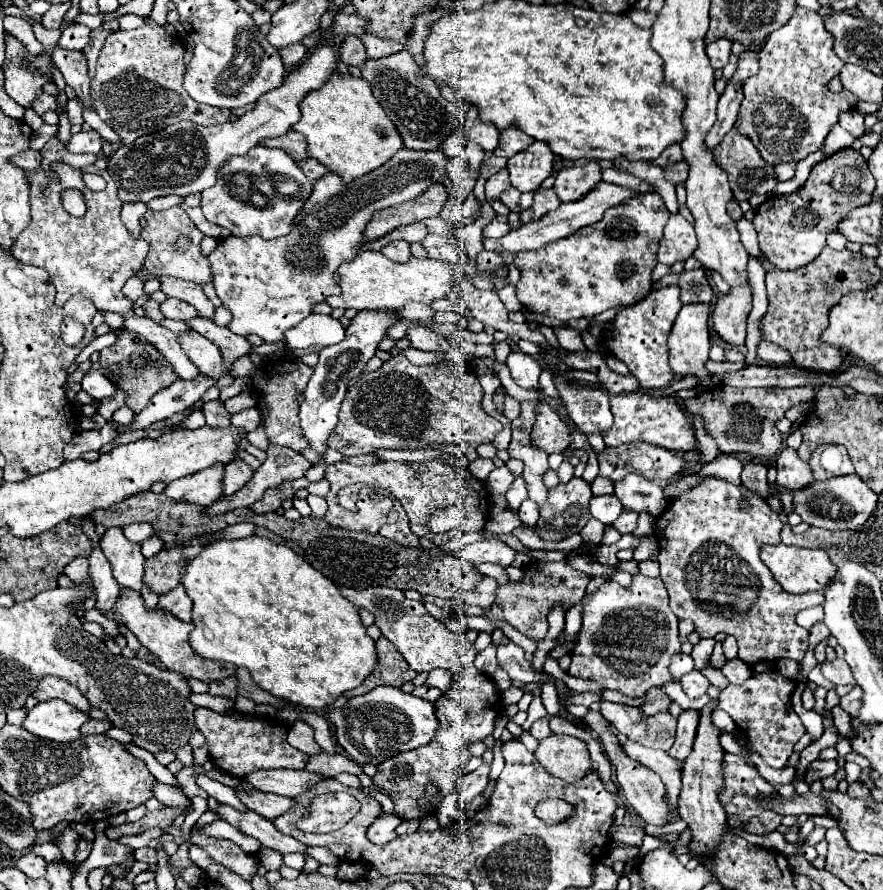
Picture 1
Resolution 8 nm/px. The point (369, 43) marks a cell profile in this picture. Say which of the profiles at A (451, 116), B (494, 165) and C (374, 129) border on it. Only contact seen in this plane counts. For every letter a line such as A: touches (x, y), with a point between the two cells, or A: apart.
A: touches (386, 55)
B: apart
C: apart

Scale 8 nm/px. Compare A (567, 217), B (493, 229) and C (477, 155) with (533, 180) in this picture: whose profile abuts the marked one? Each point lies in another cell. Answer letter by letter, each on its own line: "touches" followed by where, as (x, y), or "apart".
A: apart
B: apart
C: apart

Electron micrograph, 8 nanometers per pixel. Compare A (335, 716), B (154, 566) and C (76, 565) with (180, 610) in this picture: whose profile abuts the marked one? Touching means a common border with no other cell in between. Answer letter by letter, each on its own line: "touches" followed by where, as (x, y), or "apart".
A: apart
B: touches (170, 589)
C: apart

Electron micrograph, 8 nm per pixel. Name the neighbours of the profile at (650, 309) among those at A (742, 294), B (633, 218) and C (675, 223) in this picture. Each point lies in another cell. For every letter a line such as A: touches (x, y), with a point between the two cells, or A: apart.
A: apart
B: touches (639, 300)
C: apart

